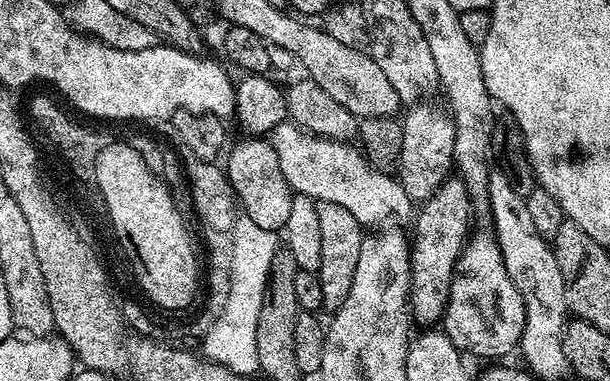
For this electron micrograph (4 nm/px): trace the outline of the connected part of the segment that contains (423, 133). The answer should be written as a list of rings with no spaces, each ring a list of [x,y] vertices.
[[[426,101],[418,102],[409,112],[404,112],[405,119],[401,123],[403,129],[403,153],[399,153],[399,165],[395,175],[401,187],[413,201],[430,199],[443,185],[445,179],[450,178],[454,170],[453,150],[455,149],[455,125],[453,116],[448,110],[432,107]]]

